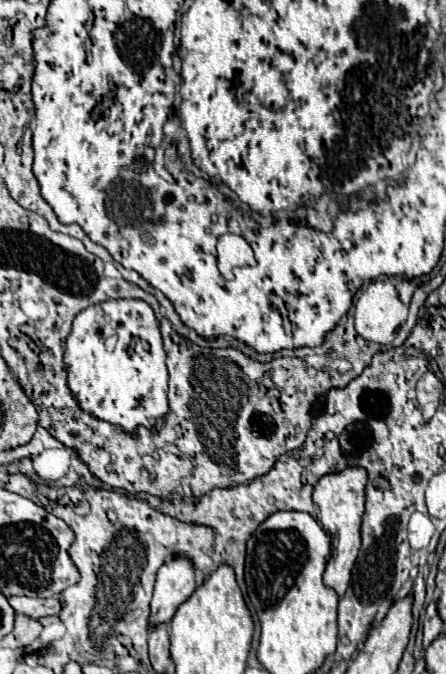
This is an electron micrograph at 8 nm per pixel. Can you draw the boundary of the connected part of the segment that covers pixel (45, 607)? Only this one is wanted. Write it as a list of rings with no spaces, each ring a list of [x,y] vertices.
[[[8,597],[12,607],[16,607],[18,613],[24,613],[28,617],[48,617],[62,611],[62,599],[50,597],[50,599],[28,599],[28,597]]]

